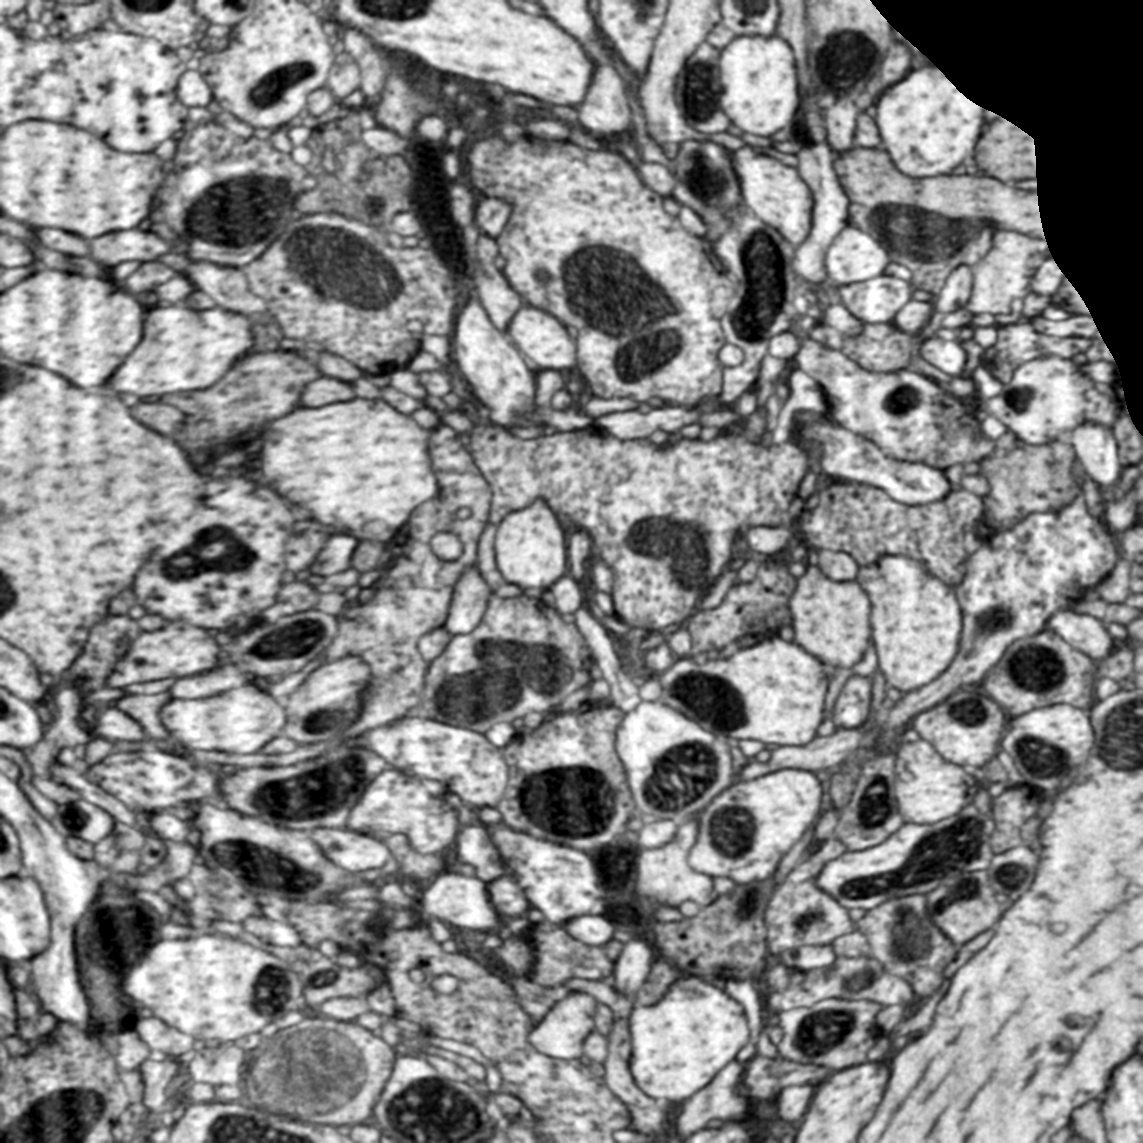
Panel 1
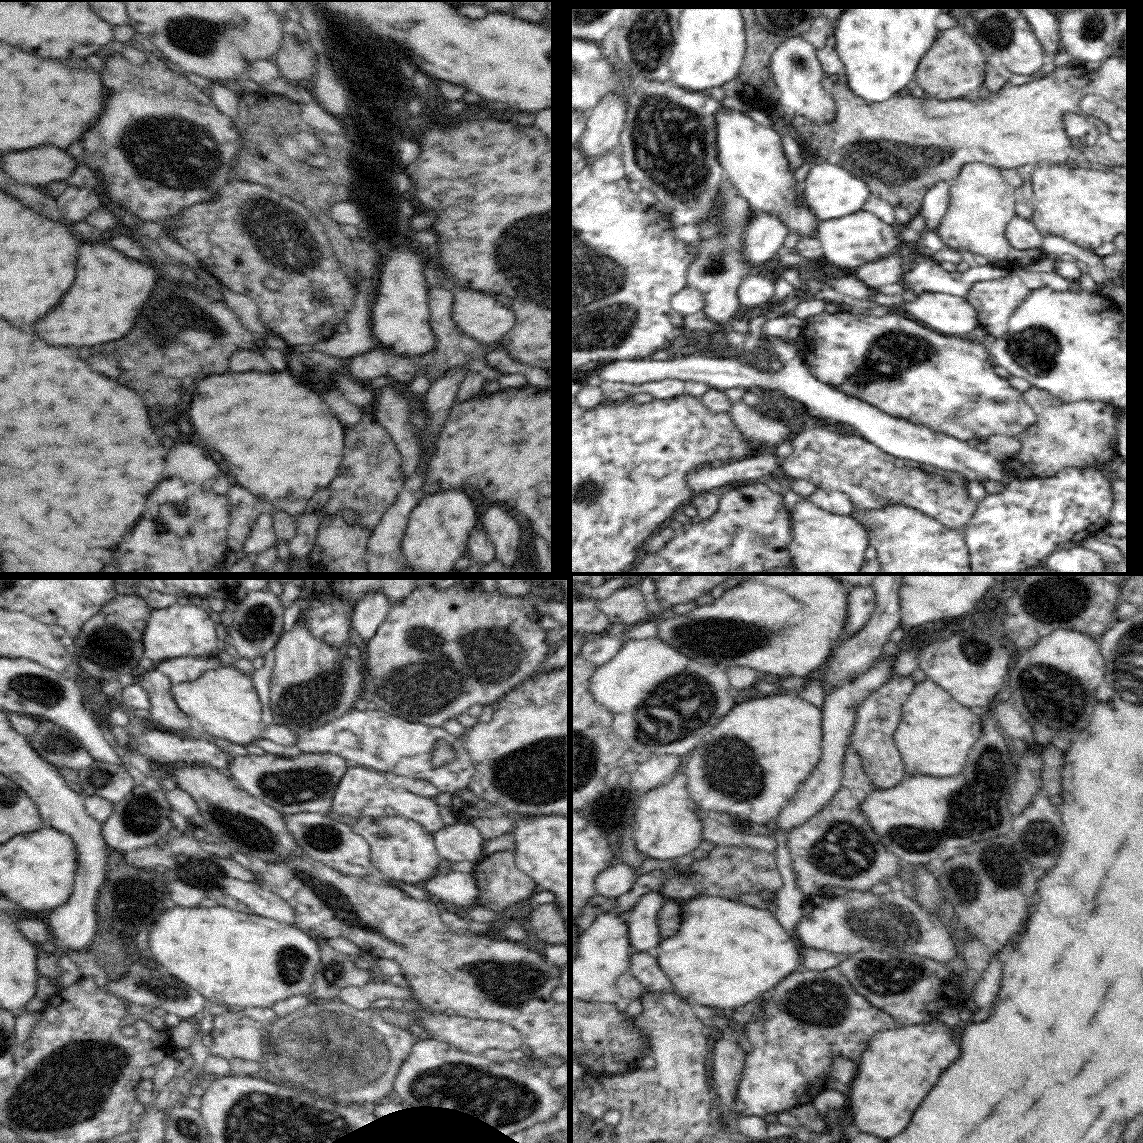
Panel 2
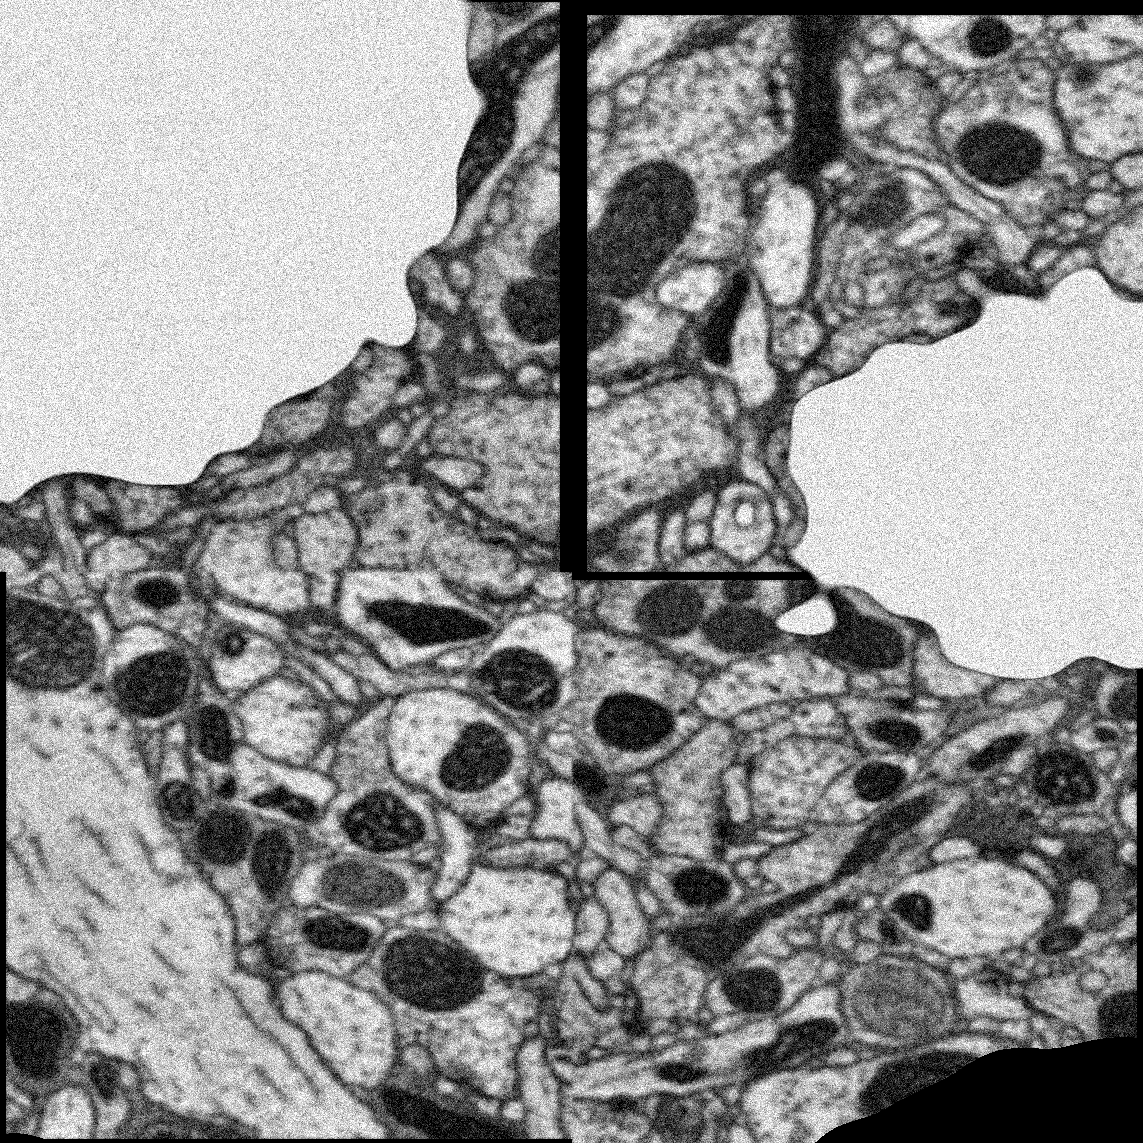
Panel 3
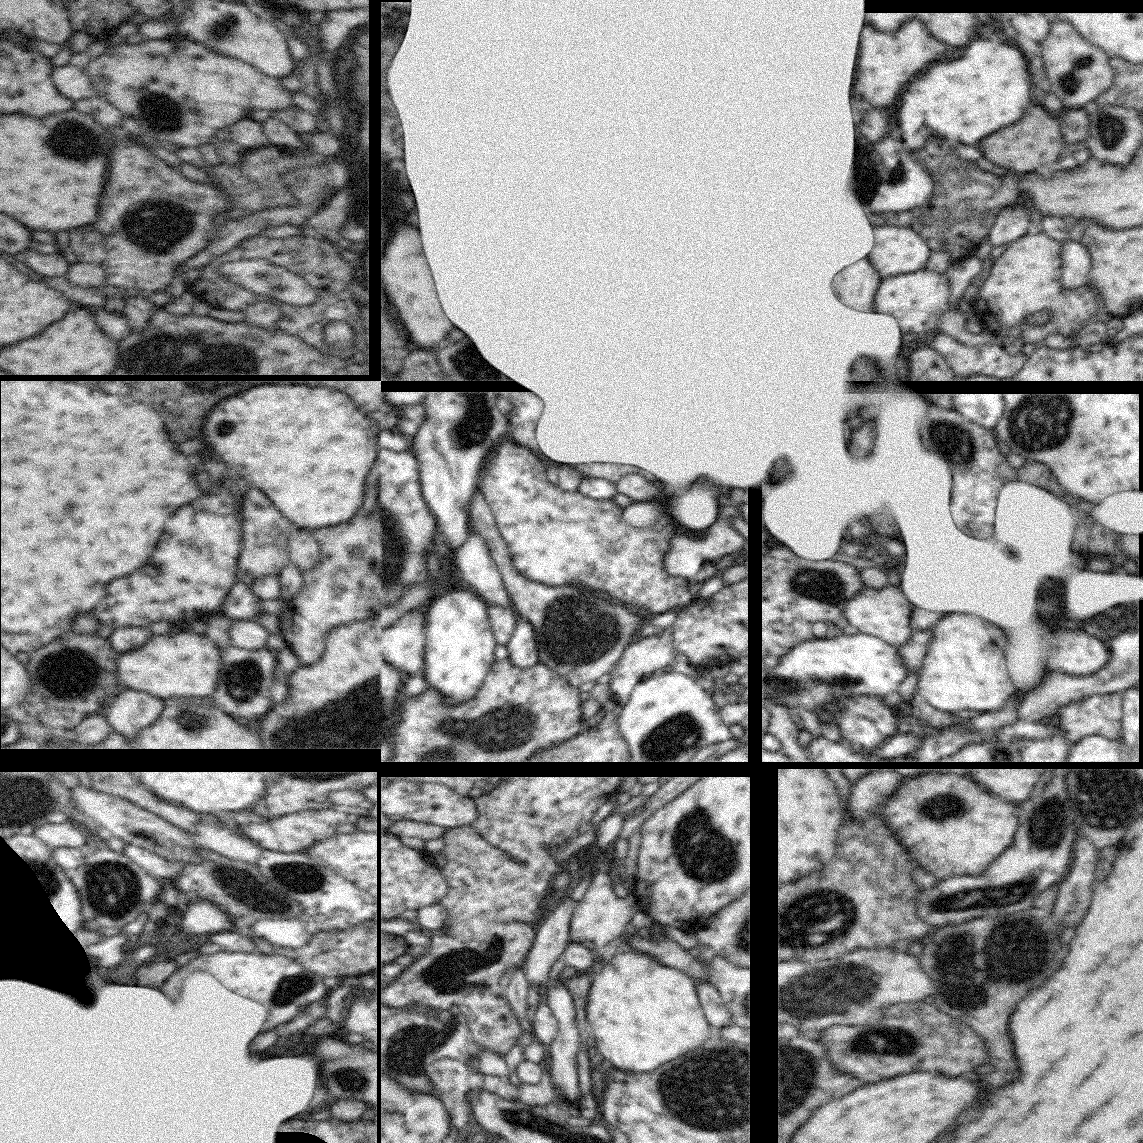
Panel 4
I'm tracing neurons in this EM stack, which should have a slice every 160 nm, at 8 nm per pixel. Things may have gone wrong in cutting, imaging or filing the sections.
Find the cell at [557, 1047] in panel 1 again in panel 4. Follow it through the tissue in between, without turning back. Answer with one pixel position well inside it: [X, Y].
[552, 939]

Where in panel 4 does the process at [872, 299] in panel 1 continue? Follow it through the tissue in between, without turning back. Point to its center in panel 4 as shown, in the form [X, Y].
[917, 301]

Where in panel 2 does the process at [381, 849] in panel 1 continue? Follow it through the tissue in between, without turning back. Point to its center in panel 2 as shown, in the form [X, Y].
[337, 846]

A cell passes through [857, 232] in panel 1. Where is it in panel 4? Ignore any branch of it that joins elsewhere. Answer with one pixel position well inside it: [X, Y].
[895, 250]

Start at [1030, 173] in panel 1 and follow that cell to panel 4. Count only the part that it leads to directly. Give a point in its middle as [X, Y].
[1034, 143]

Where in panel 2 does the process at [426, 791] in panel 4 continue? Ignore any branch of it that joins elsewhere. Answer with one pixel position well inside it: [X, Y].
[369, 740]

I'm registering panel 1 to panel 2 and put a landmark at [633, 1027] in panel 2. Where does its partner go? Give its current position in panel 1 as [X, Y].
[590, 1092]

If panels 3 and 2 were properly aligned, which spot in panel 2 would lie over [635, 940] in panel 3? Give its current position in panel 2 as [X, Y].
[595, 966]

